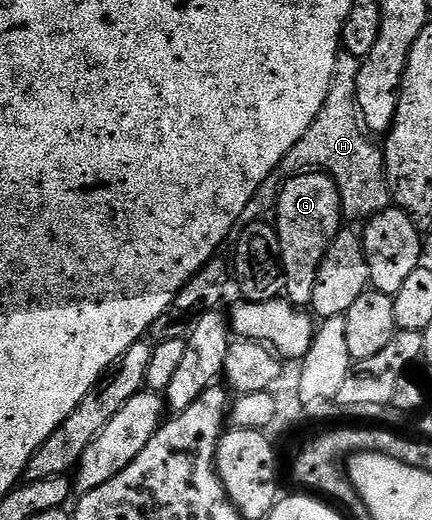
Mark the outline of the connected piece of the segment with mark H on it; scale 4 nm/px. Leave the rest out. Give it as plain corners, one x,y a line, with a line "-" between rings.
338,55
333,85
327,94
327,102
323,102
323,110
319,110
315,122
311,122
307,134
303,134
303,138
299,138
299,142
295,142
295,146
291,146
288,154
281,159
279,172
285,178
310,170
324,172
337,183
342,217
346,221
366,222
389,210
391,197
385,177
385,153
382,145
373,141
376,139
366,128
359,110
357,75
360,69
361,61
355,57

